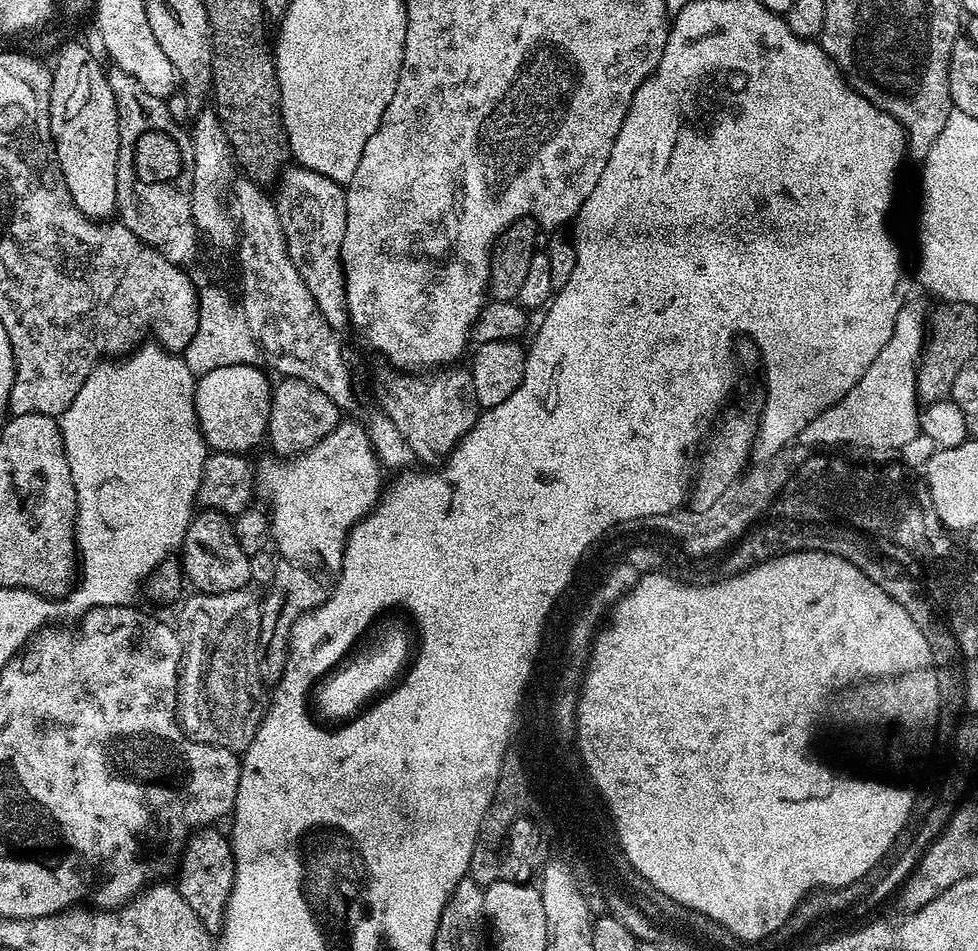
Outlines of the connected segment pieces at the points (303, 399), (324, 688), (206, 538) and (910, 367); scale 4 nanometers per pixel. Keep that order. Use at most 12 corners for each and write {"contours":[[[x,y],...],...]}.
{"contours":[[[306,381],[272,389],[267,443],[281,458],[309,452],[342,410]],[[385,605],[369,644],[312,676],[310,722],[358,718],[416,670],[416,612]],[[200,510],[178,560],[196,592],[253,583],[233,521]],[[909,299],[890,342],[799,443],[899,450],[920,432],[926,311]]]}

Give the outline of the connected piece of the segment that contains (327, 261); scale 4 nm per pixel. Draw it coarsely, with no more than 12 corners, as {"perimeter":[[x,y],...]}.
{"perimeter":[[289,166],[282,234],[326,322],[350,324],[345,185]]}

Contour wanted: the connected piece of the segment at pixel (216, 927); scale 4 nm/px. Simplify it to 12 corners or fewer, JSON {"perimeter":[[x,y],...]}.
{"perimeter":[[219,827],[189,836],[174,880],[213,934],[236,873]]}

